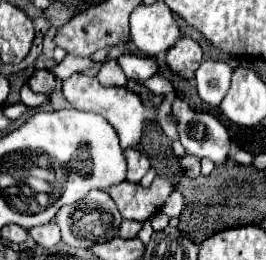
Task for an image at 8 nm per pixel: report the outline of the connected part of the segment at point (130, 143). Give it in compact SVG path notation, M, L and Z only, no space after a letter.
M72 74L68 80L64 80L62 84L64 96L66 100L76 108L76 110L84 110L84 112L94 112L100 114L102 118L106 118L114 130L120 136L120 146L126 148L136 148L142 140L142 130L144 130L144 122L154 122L156 126L162 128L162 132L174 142L178 140L178 120L172 114L172 100L164 98L160 104L146 104L142 102L142 98L134 92L130 92L128 88L104 88L94 76L84 76L84 74Z

